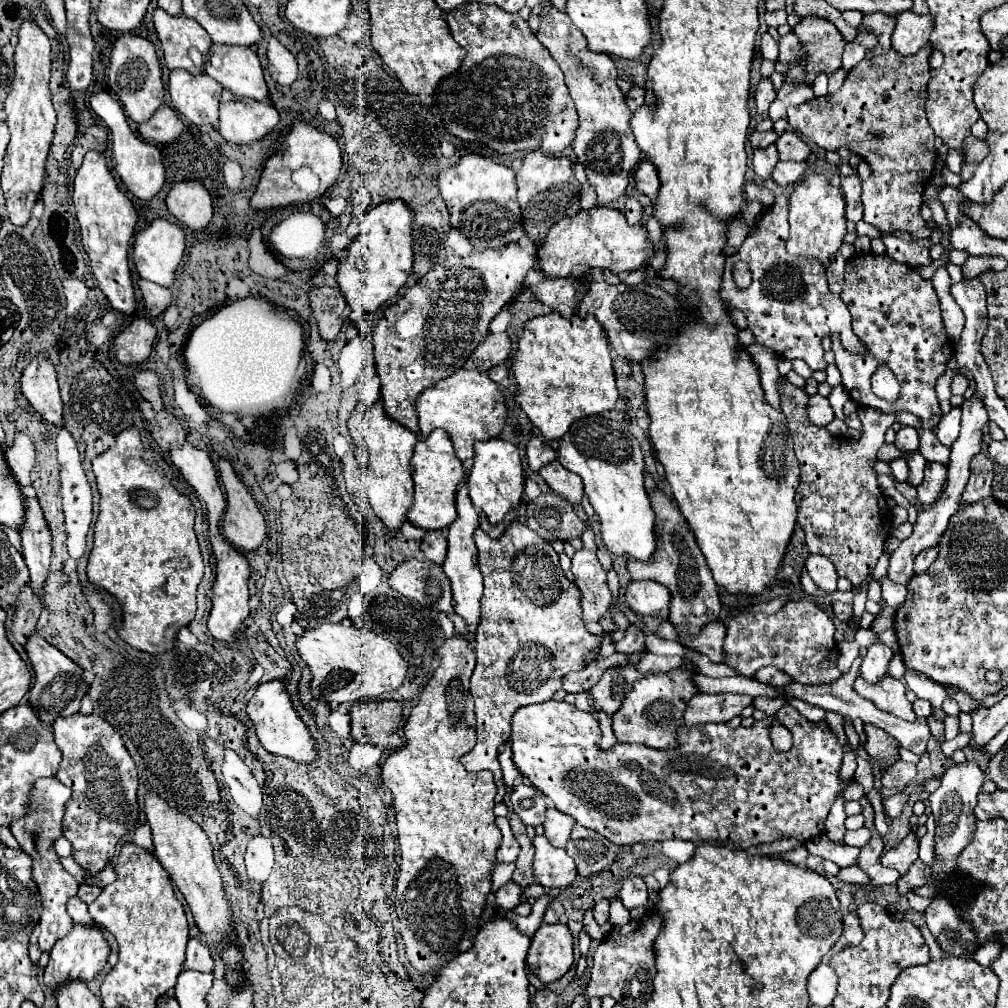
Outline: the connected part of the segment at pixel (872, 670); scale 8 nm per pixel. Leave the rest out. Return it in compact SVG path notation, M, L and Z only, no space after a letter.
M874 642L868 648L868 654L860 666L860 676L868 682L878 682L888 672L888 662L892 658L892 650L884 642Z

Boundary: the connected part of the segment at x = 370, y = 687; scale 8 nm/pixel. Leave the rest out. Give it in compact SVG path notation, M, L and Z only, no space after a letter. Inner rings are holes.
M322 624L314 630L306 630L296 648L312 670L312 694L324 702L356 702L360 698L374 698L384 692L392 692L402 686L408 664L396 650L396 646L364 628Z

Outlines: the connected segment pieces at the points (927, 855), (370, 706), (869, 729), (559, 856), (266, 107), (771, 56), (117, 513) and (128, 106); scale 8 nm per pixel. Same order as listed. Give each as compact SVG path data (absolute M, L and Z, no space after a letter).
M931 814L926 822L927 833L924 834L924 838L920 840L920 860L924 864L932 864L932 858L934 858L934 852L932 852L932 840L934 840L935 835L935 816Z
M366 700L356 702L350 710L352 736L356 742L370 742L384 750L402 746L400 724L402 704L396 700Z
M864 724L864 734L866 734L866 752L880 764L880 772L884 772L886 764L894 764L896 760L900 760L898 752L900 744L894 736L872 724Z
M536 836L534 840L536 856L534 856L534 874L536 882L544 888L566 888L570 886L578 872L576 862L566 854L564 848L554 848L544 836Z
M228 90L220 96L220 124L218 132L226 142L252 144L270 134L280 116L270 102L256 102L252 98L238 98Z
M764 34L760 40L760 52L762 52L762 58L776 62L778 60L778 42L770 34Z
M134 426L126 428L124 432L120 432L116 436L116 444L92 460L92 470L94 470L94 476L96 476L96 482L98 482L98 490L100 490L100 514L98 514L98 520L96 520L96 526L94 526L94 548L90 552L90 560L88 560L88 578L90 578L92 584L108 590L110 594L114 594L118 598L118 602L122 606L122 614L124 614L124 626L120 630L122 640L126 640L130 646L134 646L138 650L144 650L144 652L152 652L152 654L166 652L166 650L170 650L174 646L176 632L182 626L188 626L194 620L194 614L196 614L196 588L198 588L198 584L200 584L200 580L204 576L204 562L202 562L200 548L198 548L196 534L194 534L194 516L196 516L194 506L184 494L180 494L172 486L172 482L166 478L166 474L162 472L160 466L148 464L142 458L140 432Z
M134 34L120 36L116 40L116 44L114 44L110 66L108 66L108 84L110 84L110 92L118 98L118 102L124 108L124 112L136 124L148 122L150 116L164 102L162 70L160 70L160 62L158 62L154 46L142 36L134 36Z

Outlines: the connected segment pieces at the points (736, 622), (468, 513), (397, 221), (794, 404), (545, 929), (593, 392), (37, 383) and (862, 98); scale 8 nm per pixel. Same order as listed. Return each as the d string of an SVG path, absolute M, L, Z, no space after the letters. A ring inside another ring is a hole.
M786 602L776 614L742 612L728 624L724 640L726 662L742 676L756 674L762 666L776 666L802 684L830 684L840 678L836 670L838 646L834 642L834 624L830 616L812 602Z
M466 476L458 486L456 492L456 508L458 508L458 518L448 526L448 556L442 564L444 574L452 582L452 596L454 596L454 612L464 618L466 622L466 632L460 634L464 640L468 640L474 646L474 636L476 628L480 624L480 598L482 598L482 574L478 570L478 560L476 560L476 542L474 542L474 532L478 530L478 512L474 510L468 488L466 488Z
M384 200L378 206L362 212L356 222L360 232L354 242L348 246L348 258L338 268L338 284L346 294L346 302L350 308L350 318L354 322L360 320L362 314L378 310L384 302L394 298L398 290L404 286L406 278L414 266L414 250L412 250L412 222L414 212L404 200Z
M786 378L780 380L780 398L782 412L794 438L794 452L800 462L800 486L794 500L798 506L798 524L806 532L808 550L812 554L828 556L836 566L838 578L846 578L852 586L860 586L884 554L884 542L892 532L892 514L870 462L876 458L878 448L884 444L884 434L894 422L916 428L920 418L904 412L900 416L886 416L878 410L860 406L858 416L862 422L862 436L852 442L832 436L826 428L808 424L808 394L802 388L792 386Z
M542 924L532 936L532 944L526 956L530 970L544 982L560 980L574 962L572 934L566 924Z
M558 312L528 320L518 338L512 374L520 386L516 402L546 440L558 440L574 420L608 412L618 400L612 358L602 326L592 318L582 320L576 314L570 320Z
M36 354L32 358L22 372L20 386L22 394L44 420L62 426L62 400L58 394L56 368L46 356Z
M926 44L920 52L912 56L900 56L894 48L886 54L860 60L846 76L842 88L834 96L814 98L806 104L792 106L788 110L788 124L800 136L816 142L824 150L852 150L862 160L868 160L872 166L872 182L862 184L862 202L864 202L864 220L876 226L882 232L906 230L916 238L928 238L932 230L928 222L920 216L920 208L924 204L924 188L934 176L934 166L938 152L934 148L936 134L932 132L926 114L924 114L924 98L928 84L928 56L932 54L932 46Z

